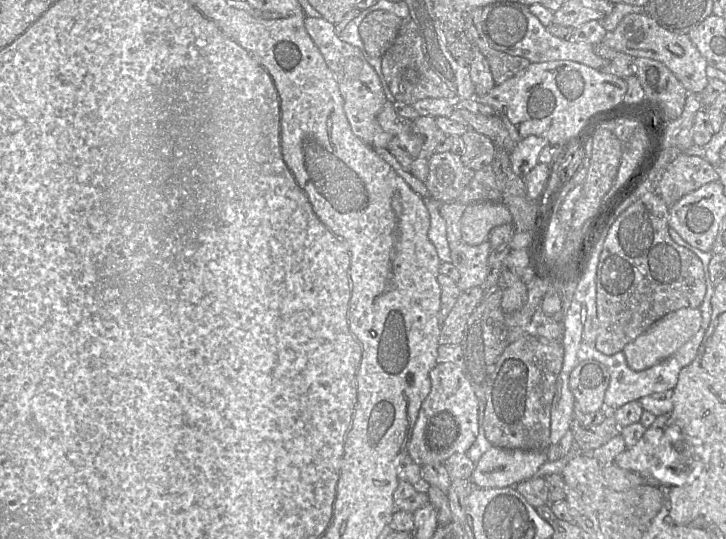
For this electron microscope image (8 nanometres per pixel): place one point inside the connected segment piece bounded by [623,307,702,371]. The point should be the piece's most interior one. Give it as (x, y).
(663, 338)

